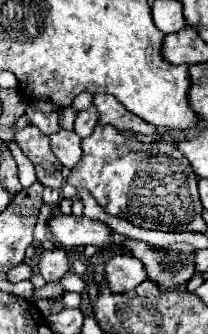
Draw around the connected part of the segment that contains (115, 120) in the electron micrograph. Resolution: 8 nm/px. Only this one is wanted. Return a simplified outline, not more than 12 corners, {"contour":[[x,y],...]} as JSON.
{"contour":[[96,94],[100,124],[118,130],[156,132],[152,124],[130,114],[110,94]]}

